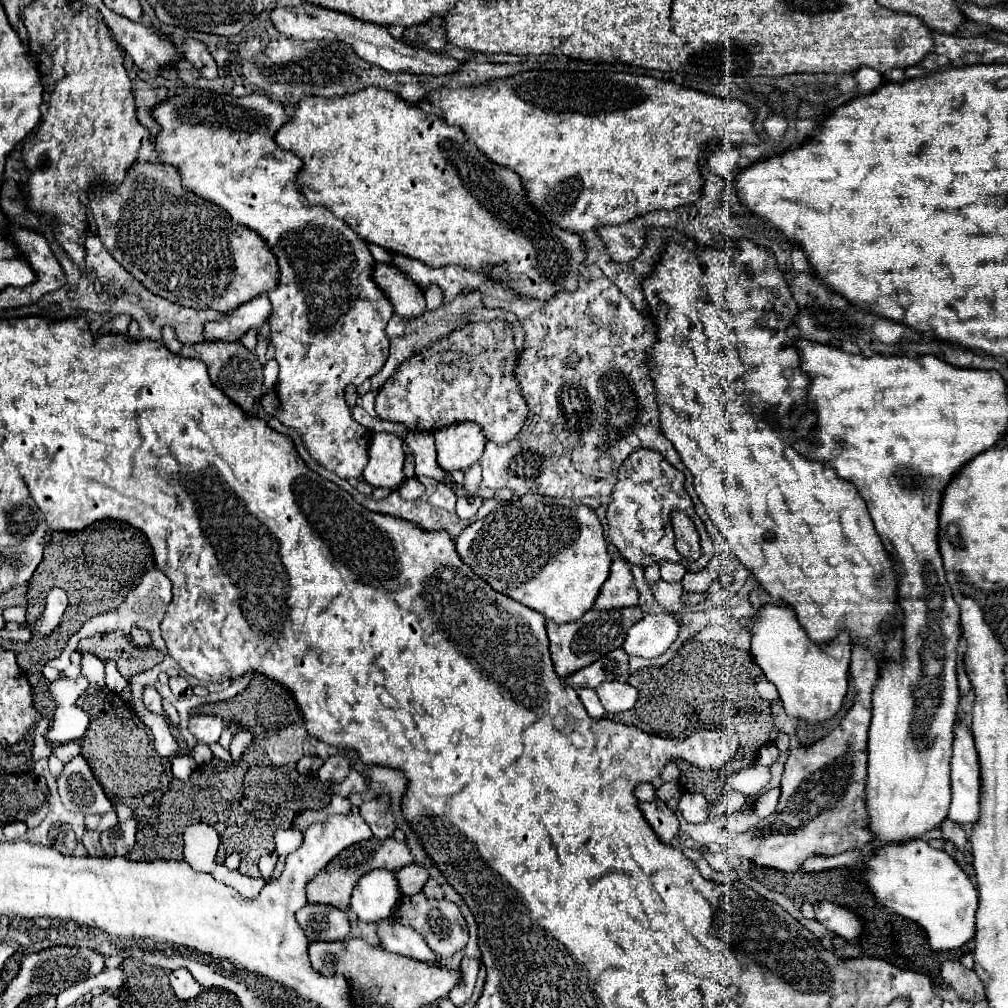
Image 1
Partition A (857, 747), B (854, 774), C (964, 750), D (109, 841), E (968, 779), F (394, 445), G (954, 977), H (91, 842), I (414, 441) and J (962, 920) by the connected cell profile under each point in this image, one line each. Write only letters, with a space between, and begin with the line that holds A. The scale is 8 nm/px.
A B
C E
D
F
G
H
I
J

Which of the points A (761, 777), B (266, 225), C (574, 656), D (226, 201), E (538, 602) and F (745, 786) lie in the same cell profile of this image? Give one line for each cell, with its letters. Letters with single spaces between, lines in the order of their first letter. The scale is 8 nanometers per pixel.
A F
B D
C
E

